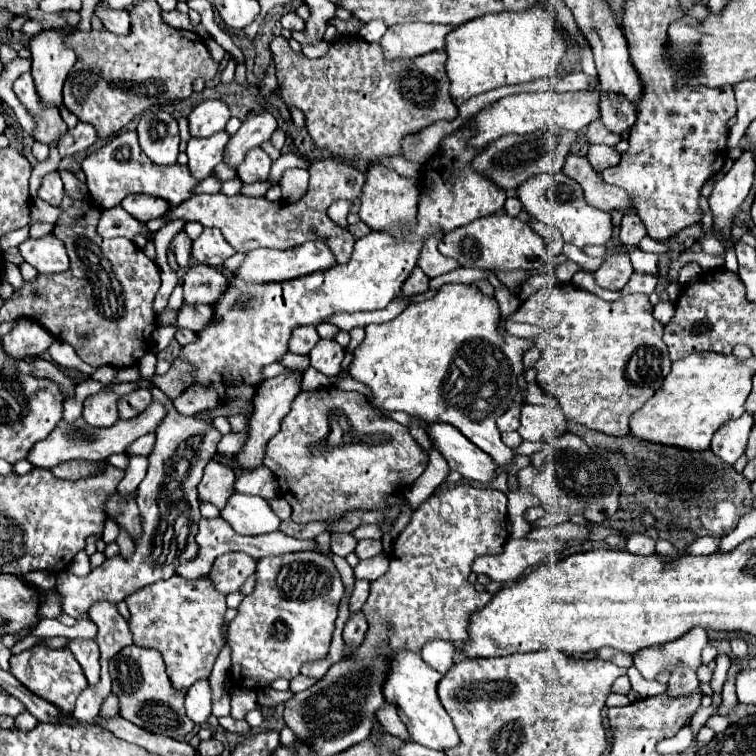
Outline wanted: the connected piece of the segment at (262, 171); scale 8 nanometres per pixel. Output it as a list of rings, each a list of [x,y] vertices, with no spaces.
[[[253,148],[245,154],[245,160],[237,166],[237,176],[245,184],[253,184],[265,180],[269,176],[269,168],[271,168],[271,158],[261,148]]]

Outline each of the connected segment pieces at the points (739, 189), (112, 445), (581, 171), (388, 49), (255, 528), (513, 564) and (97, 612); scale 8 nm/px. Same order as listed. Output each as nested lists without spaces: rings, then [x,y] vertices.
[[[743,152],[739,160],[735,160],[733,168],[713,186],[711,196],[707,198],[709,210],[713,214],[713,230],[719,232],[725,242],[725,266],[727,270],[737,272],[737,257],[731,244],[731,226],[733,218],[749,194],[753,184],[753,170],[755,170],[755,156],[751,152]]]
[[[151,402],[151,406],[141,412],[139,416],[131,418],[131,420],[117,420],[113,426],[109,428],[93,428],[89,424],[83,422],[83,418],[75,420],[73,424],[67,422],[59,422],[59,426],[49,434],[49,438],[37,442],[37,446],[33,446],[33,454],[29,454],[29,462],[33,462],[33,466],[37,468],[53,468],[59,462],[71,460],[71,458],[81,458],[81,460],[107,460],[107,456],[115,454],[115,452],[125,452],[125,448],[137,440],[139,436],[153,432],[161,418],[165,418],[165,408],[159,402]]]
[[[569,154],[565,158],[563,172],[583,188],[585,198],[591,206],[597,206],[599,210],[605,210],[605,212],[611,212],[613,208],[621,208],[623,212],[629,212],[631,206],[625,190],[603,182],[603,178],[589,166],[587,158]]]
[[[395,24],[389,26],[381,38],[381,48],[385,60],[393,62],[397,58],[417,58],[435,50],[445,48],[445,36],[453,30],[441,24]]]
[[[233,492],[225,508],[221,510],[221,518],[225,518],[235,532],[247,536],[277,532],[281,524],[279,516],[273,512],[265,498],[239,492]]]
[[[509,540],[501,556],[481,556],[473,562],[475,574],[487,574],[495,582],[513,582],[525,568],[543,562],[549,554],[559,554],[567,548],[565,540],[537,542],[537,540]]]
[[[107,600],[95,602],[89,610],[89,616],[99,630],[95,642],[99,644],[99,650],[101,650],[101,662],[103,662],[101,672],[105,674],[107,660],[113,654],[117,654],[117,650],[133,644],[131,634],[129,634],[129,624],[127,624],[127,620],[121,618],[115,604],[111,604]]]

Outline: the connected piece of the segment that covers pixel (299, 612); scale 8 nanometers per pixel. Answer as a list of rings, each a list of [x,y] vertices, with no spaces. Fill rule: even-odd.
[[[319,552],[257,560],[255,588],[239,604],[237,618],[229,622],[231,682],[243,688],[265,688],[277,678],[293,680],[305,662],[327,658],[341,596],[341,576],[335,564]]]

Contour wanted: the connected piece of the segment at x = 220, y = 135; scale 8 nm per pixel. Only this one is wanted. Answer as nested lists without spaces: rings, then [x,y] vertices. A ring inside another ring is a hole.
[[[225,130],[209,136],[209,138],[191,138],[187,144],[187,156],[189,156],[189,170],[193,170],[193,176],[203,180],[207,178],[213,168],[223,160],[225,144],[229,142],[229,134]]]

